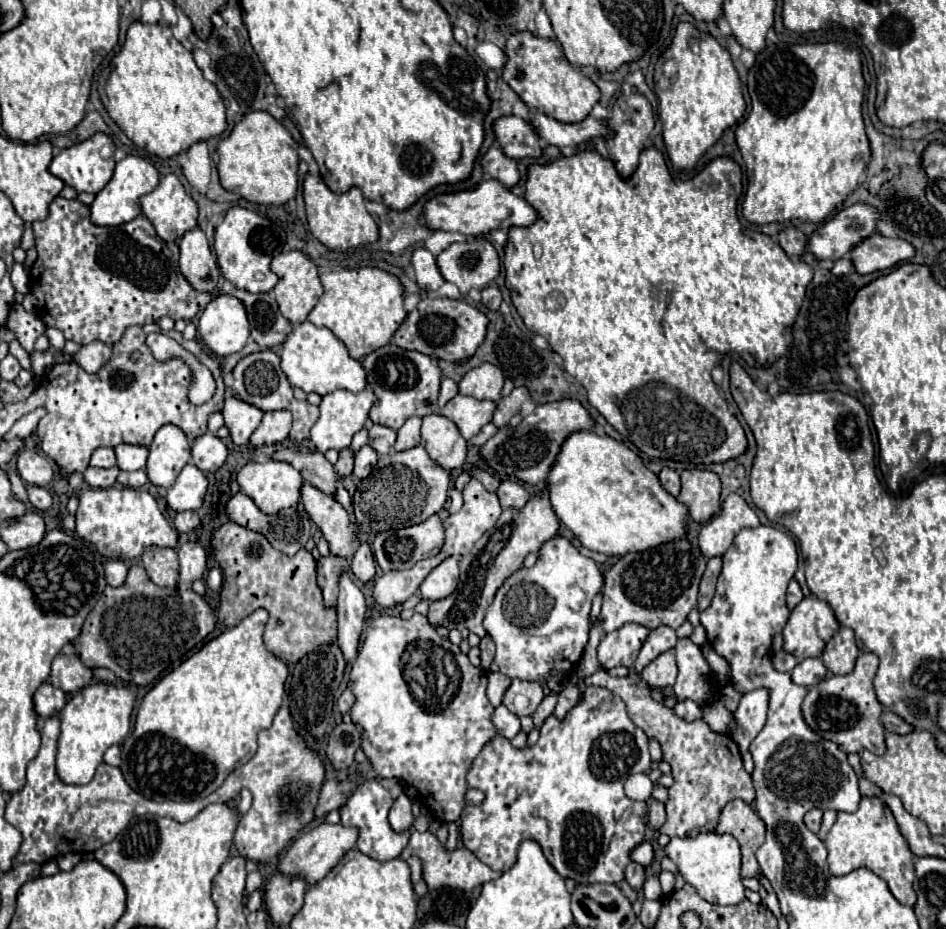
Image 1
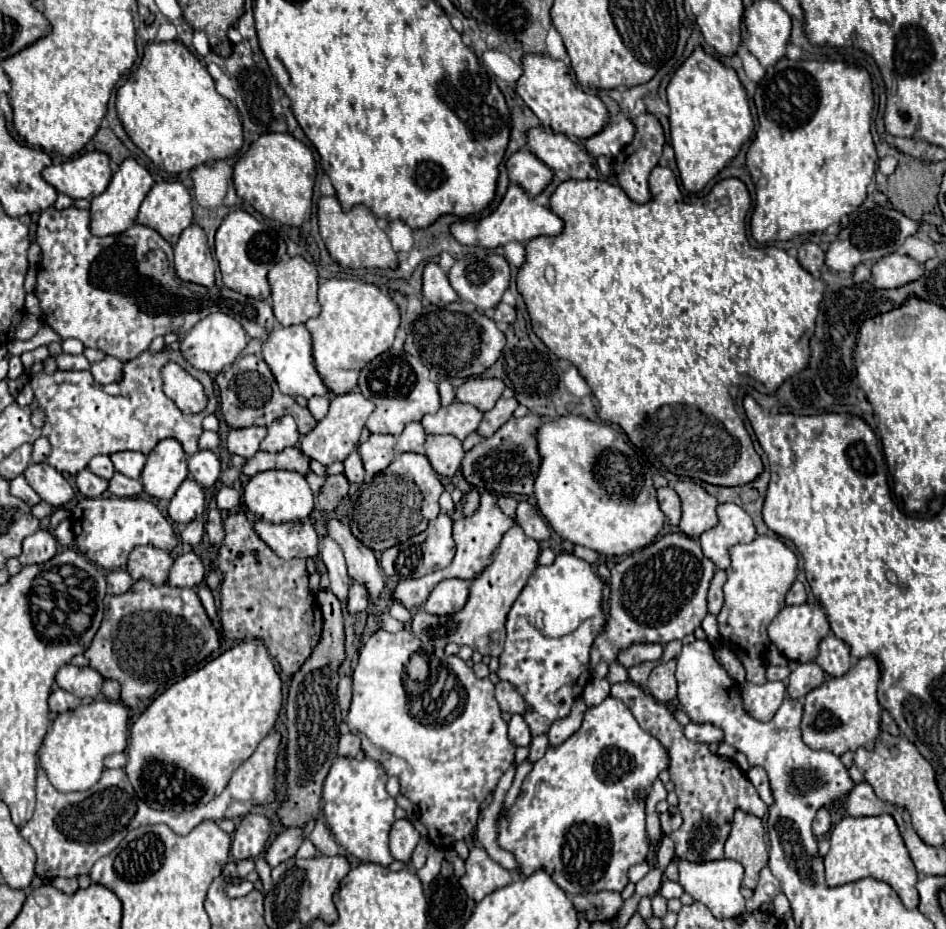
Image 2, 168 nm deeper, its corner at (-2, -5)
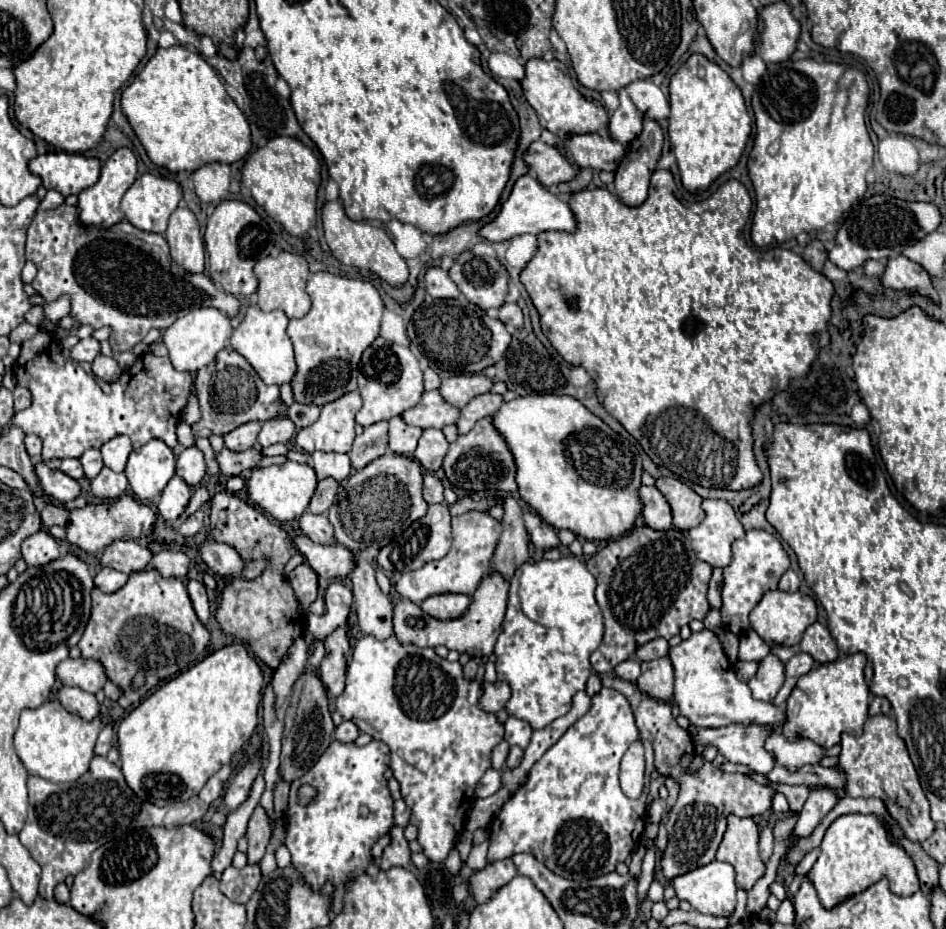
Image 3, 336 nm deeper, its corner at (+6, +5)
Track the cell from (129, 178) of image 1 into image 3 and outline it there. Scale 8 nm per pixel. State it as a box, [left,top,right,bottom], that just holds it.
[76,147,138,227]

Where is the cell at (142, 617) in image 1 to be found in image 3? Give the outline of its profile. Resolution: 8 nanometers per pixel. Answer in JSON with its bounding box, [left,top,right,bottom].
[78,569,210,709]

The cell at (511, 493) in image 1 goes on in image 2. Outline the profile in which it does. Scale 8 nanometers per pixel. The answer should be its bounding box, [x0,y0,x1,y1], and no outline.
[516,501,550,541]

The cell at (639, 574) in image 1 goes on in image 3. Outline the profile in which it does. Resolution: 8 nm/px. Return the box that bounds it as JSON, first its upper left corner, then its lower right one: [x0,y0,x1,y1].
[586,525,712,675]

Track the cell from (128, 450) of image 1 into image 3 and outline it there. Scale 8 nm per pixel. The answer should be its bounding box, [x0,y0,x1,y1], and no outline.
[100,435,132,473]

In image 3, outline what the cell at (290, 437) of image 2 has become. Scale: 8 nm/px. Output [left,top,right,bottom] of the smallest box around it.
[258,417,296,447]

